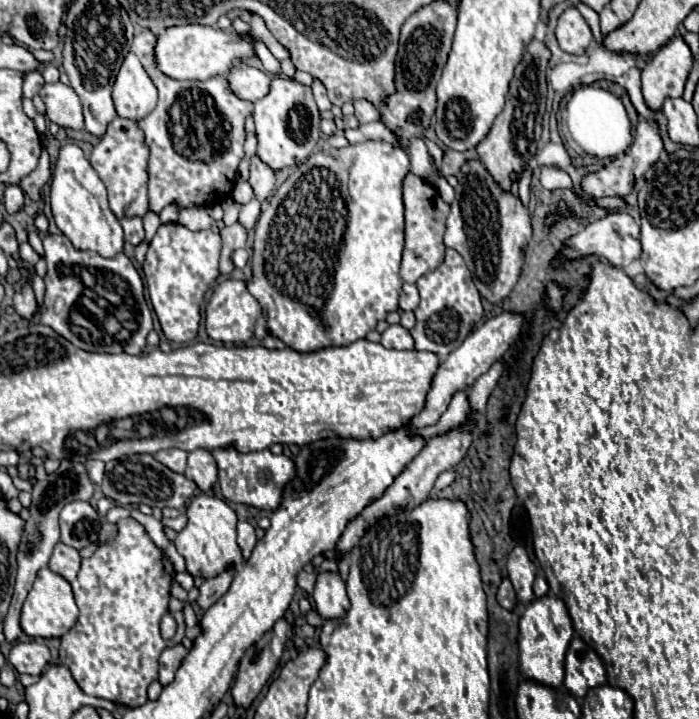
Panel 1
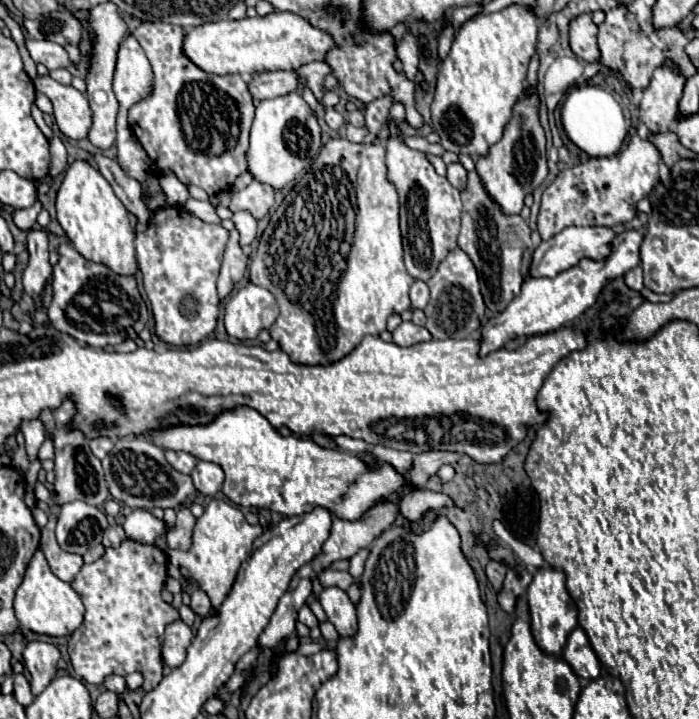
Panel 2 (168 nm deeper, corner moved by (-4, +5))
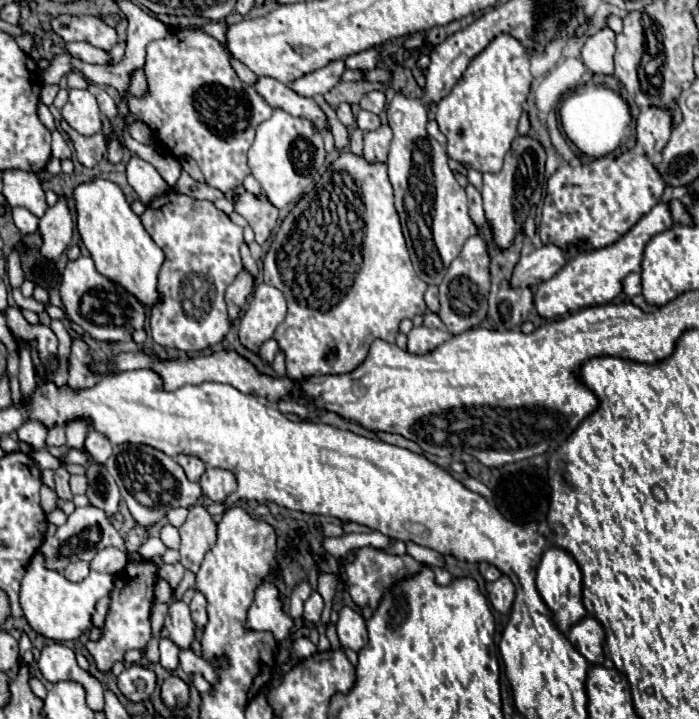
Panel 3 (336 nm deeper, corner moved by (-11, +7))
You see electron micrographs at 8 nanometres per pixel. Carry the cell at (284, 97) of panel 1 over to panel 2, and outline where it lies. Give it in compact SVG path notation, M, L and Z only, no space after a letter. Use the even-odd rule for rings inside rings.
M299 93L275 97L257 105L247 149L247 165L253 179L273 187L273 191L281 191L297 177L297 173L301 173L311 163L311 159L317 157L319 149L321 127Z

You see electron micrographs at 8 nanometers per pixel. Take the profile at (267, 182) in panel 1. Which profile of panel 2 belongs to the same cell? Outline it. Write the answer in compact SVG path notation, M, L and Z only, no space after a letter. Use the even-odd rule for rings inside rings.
M253 181L249 187L245 187L245 191L231 191L231 199L229 209L235 211L249 211L257 221L263 219L271 205L275 203L275 193L269 185L261 185L257 181Z

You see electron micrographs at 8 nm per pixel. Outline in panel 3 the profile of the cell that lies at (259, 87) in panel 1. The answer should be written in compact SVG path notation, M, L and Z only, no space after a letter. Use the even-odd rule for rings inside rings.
M332 61L322 69L316 69L308 75L294 79L288 87L300 97L316 97L328 93L334 85L340 83L340 75L344 71L344 61Z

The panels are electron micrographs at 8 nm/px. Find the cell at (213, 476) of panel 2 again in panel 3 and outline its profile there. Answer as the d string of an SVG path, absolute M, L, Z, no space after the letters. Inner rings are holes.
M206 467L198 483L202 493L212 501L224 501L236 489L236 477L230 471L218 467Z

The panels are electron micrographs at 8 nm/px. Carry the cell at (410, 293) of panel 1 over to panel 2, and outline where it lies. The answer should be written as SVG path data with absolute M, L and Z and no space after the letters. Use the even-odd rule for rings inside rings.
M415 281L413 287L411 287L411 303L413 303L413 309L425 309L427 301L429 301L429 287L427 287L427 283Z

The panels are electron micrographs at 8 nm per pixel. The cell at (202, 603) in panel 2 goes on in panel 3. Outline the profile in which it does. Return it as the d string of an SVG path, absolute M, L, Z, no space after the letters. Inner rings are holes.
M196 591L194 597L192 597L192 603L190 603L190 611L192 611L192 619L194 619L194 623L196 623L198 627L204 627L206 621L208 621L206 605L208 605L208 603L206 603L206 597L204 597L200 591Z

